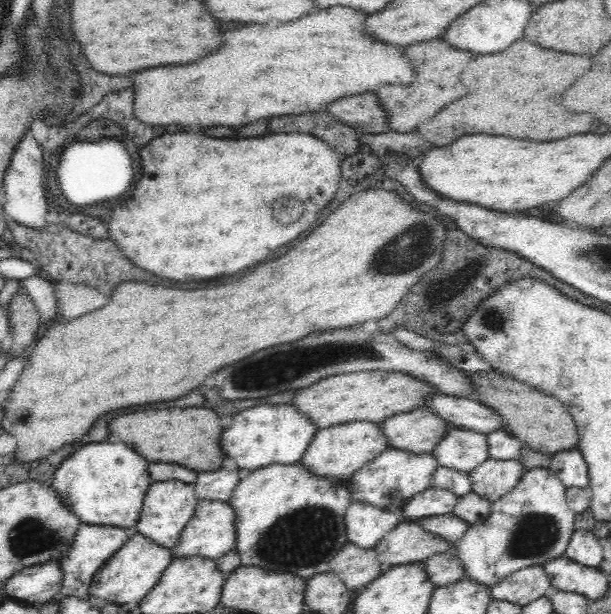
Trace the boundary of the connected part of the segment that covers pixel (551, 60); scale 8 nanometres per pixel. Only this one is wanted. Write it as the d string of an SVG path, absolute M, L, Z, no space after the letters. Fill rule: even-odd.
M521 37L501 53L473 57L465 67L461 79L461 83L469 89L469 93L459 97L459 105L451 103L443 109L443 113L437 113L435 117L423 121L417 131L435 147L447 145L463 133L507 135L533 141L553 141L577 133L587 133L593 117L587 113L573 115L565 111L565 107L561 105L561 93L569 83L579 79L579 75L585 73L589 65L591 65L589 57L547 51Z

